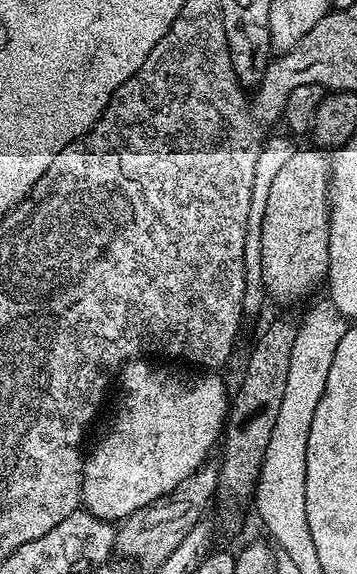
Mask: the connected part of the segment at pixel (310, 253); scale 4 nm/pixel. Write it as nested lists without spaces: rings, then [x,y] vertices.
[[[317,147],[292,150],[278,174],[271,181],[261,228],[261,284],[281,305],[301,301],[317,281],[324,282],[329,275],[329,179],[332,162],[328,154]]]

